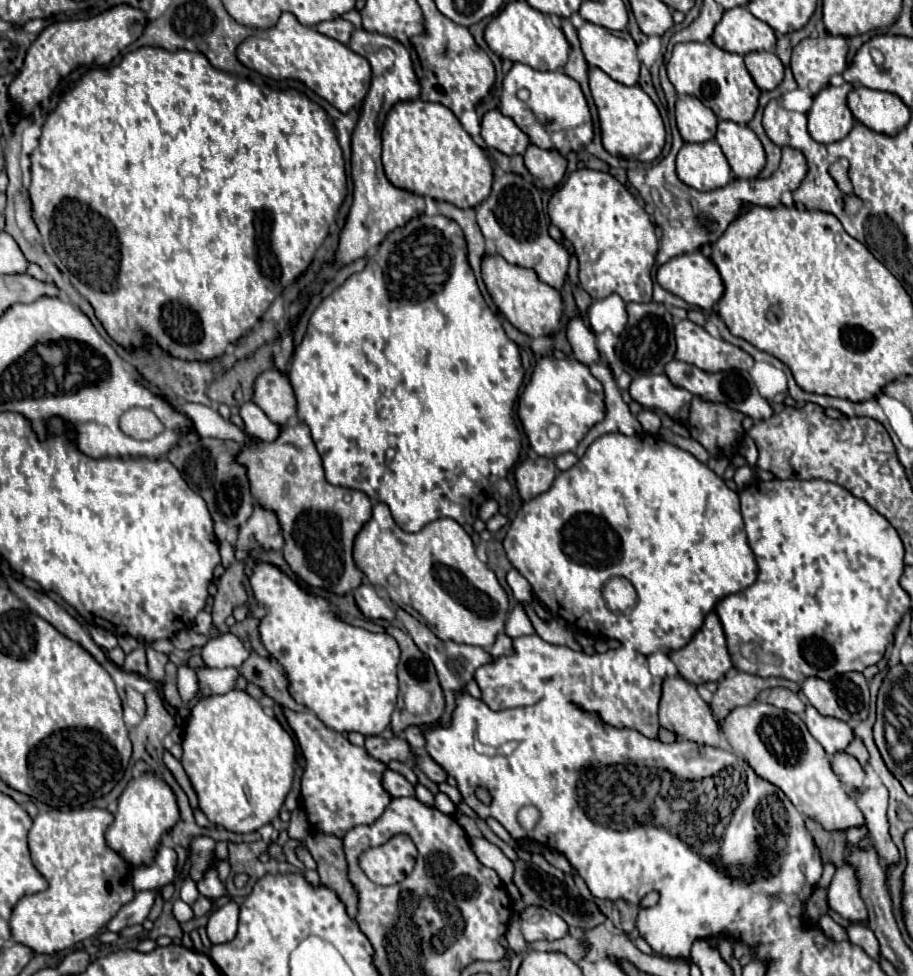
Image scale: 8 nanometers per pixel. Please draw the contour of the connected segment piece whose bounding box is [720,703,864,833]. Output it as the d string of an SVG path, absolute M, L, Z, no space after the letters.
M754 703L754 705L734 709L720 725L720 731L726 737L732 751L738 755L744 755L748 765L762 779L780 787L804 817L818 821L826 831L844 831L846 833L852 827L864 827L864 815L856 805L856 797L848 795L848 791L842 789L842 783L838 781L838 777L834 777L834 773L830 773L830 761L826 761L826 751L810 735L808 727L804 725L804 721L796 713L778 709L778 707L768 705L768 703Z

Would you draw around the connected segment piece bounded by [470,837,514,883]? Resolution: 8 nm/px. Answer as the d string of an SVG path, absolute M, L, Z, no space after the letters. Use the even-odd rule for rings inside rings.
M482 837L482 839L470 839L470 849L472 849L474 855L478 857L478 861L480 861L482 865L494 869L504 883L506 883L506 881L512 881L514 865L512 865L512 861L510 861L496 845L492 845L490 841L486 841L486 839Z

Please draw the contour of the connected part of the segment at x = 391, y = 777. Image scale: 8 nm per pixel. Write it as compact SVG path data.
M386 769L382 775L382 787L392 795L392 797L412 797L414 795L414 787L412 783L408 783L400 773Z

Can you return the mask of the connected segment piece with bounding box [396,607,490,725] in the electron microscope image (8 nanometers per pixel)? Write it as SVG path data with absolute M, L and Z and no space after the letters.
M396 607L396 615L400 617L400 621L404 623L404 627L408 629L408 633L412 635L414 643L422 649L422 653L426 653L434 667L436 667L436 673L438 673L438 679L440 679L440 685L444 689L444 695L446 695L446 711L440 719L442 725L448 725L450 721L450 713L454 711L454 693L456 691L464 691L466 689L466 683L474 677L474 671L478 669L478 665L484 665L484 663L490 663L490 655L480 649L480 647L474 647L474 645L466 645L466 643L454 643L454 641L442 641L438 639L426 625L422 625L418 619L414 619L410 613L406 613L402 607Z

